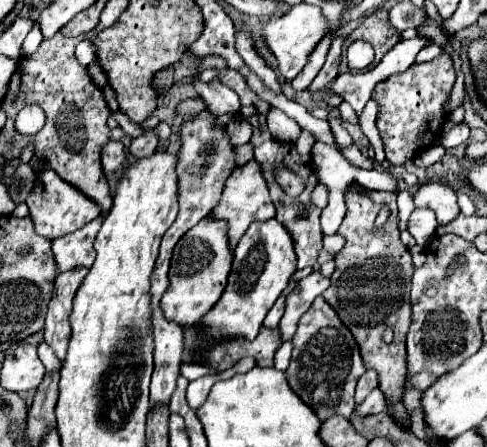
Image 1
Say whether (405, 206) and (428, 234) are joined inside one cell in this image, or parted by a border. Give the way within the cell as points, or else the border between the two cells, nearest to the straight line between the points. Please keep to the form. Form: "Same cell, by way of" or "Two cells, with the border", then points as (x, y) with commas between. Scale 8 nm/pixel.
Two cells, with the border (407, 230), (407, 222), (409, 221), (409, 216), (411, 216), (411, 212), (413, 212), (413, 210), (415, 210), (416, 207)

